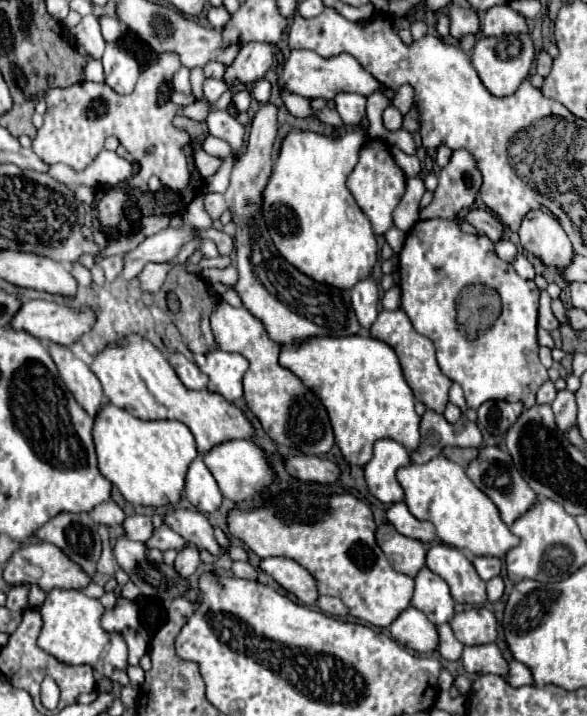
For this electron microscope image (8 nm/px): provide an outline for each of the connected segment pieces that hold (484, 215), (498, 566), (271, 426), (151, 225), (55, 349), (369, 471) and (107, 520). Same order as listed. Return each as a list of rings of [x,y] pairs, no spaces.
[[[472,207],[472,209],[466,213],[464,219],[466,219],[470,225],[474,225],[476,231],[478,231],[480,235],[490,237],[492,241],[504,239],[504,233],[502,233],[502,225],[500,225],[500,221],[498,221],[494,215],[490,215],[486,209]]]
[[[470,557],[478,575],[484,579],[484,581],[490,581],[492,577],[498,577],[500,571],[502,571],[502,561],[496,559],[496,557]]]
[[[224,299],[218,301],[214,313],[210,315],[210,321],[212,321],[212,331],[214,331],[214,337],[216,337],[216,343],[220,349],[224,351],[234,351],[234,353],[242,353],[248,361],[250,361],[250,367],[244,375],[244,399],[248,403],[248,409],[258,417],[258,421],[262,423],[264,431],[278,443],[278,445],[284,445],[284,447],[292,447],[292,449],[298,449],[300,453],[306,453],[306,455],[324,455],[332,449],[334,445],[334,435],[332,435],[332,427],[330,427],[330,419],[328,419],[328,413],[324,409],[324,405],[320,403],[320,399],[316,397],[314,391],[310,391],[300,377],[296,377],[290,369],[282,367],[278,363],[278,355],[282,351],[282,345],[272,341],[268,337],[268,331],[264,327],[264,323],[254,317],[246,307],[232,307],[228,305]]]
[[[152,215],[152,217],[144,217],[142,219],[142,233],[144,235],[156,235],[158,231],[166,229],[168,227],[168,217],[166,215]]]
[[[46,343],[46,347],[58,367],[62,381],[66,383],[66,387],[70,389],[78,405],[90,417],[98,417],[98,413],[106,405],[100,379],[92,373],[92,369],[84,361],[74,357],[74,353],[68,347],[62,347],[56,343]]]
[[[380,439],[374,445],[374,457],[364,467],[368,491],[382,503],[398,503],[404,499],[404,489],[396,479],[396,471],[412,463],[410,453],[392,439]]]
[[[104,501],[90,511],[90,517],[94,523],[102,523],[102,525],[112,527],[112,525],[120,525],[126,515],[122,513],[122,509],[114,501]]]

